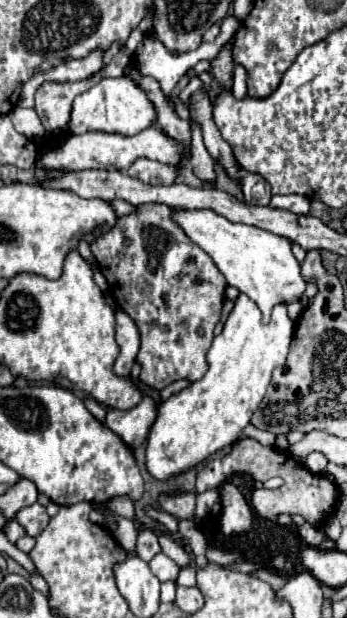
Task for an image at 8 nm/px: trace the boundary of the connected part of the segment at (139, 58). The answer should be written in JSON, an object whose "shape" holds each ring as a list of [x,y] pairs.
{"shape":[[[226,17],[226,19],[222,21],[222,33],[220,33],[214,41],[204,41],[196,51],[188,51],[188,53],[182,53],[182,55],[172,55],[172,53],[168,53],[166,47],[164,47],[156,37],[144,37],[144,39],[140,41],[138,49],[136,49],[136,55],[134,55],[136,67],[138,67],[138,71],[142,71],[144,75],[148,73],[148,75],[152,75],[154,79],[158,79],[158,83],[162,85],[164,95],[170,97],[170,91],[174,89],[174,85],[178,83],[178,79],[180,79],[190,67],[194,67],[198,61],[202,61],[202,59],[212,61],[212,59],[222,51],[224,43],[232,37],[232,33],[236,31],[236,27],[238,27],[236,19],[234,19],[234,17]]]}

